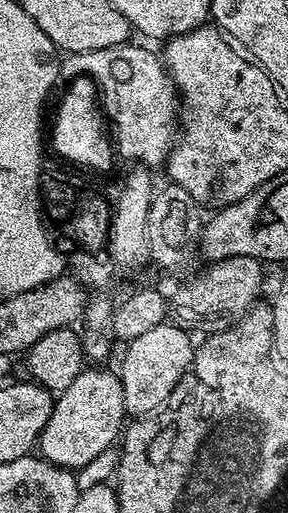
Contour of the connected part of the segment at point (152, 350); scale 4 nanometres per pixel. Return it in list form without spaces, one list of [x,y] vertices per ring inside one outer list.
[[[167,321],[156,325],[156,329],[148,329],[140,337],[129,340],[126,356],[122,359],[122,378],[124,401],[126,410],[131,416],[155,414],[166,406],[170,394],[176,385],[188,374],[190,365],[194,361],[195,344],[190,344],[190,335],[181,326]]]

